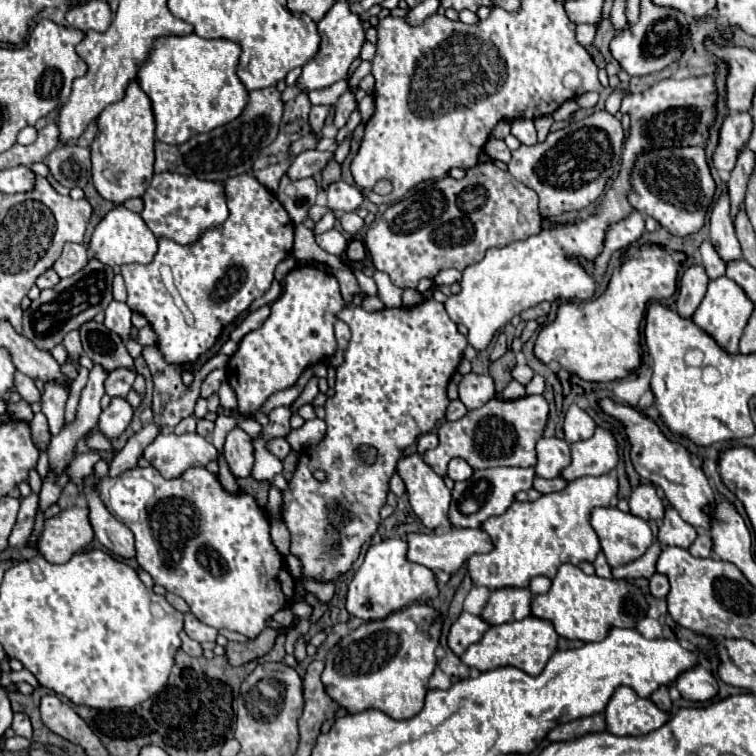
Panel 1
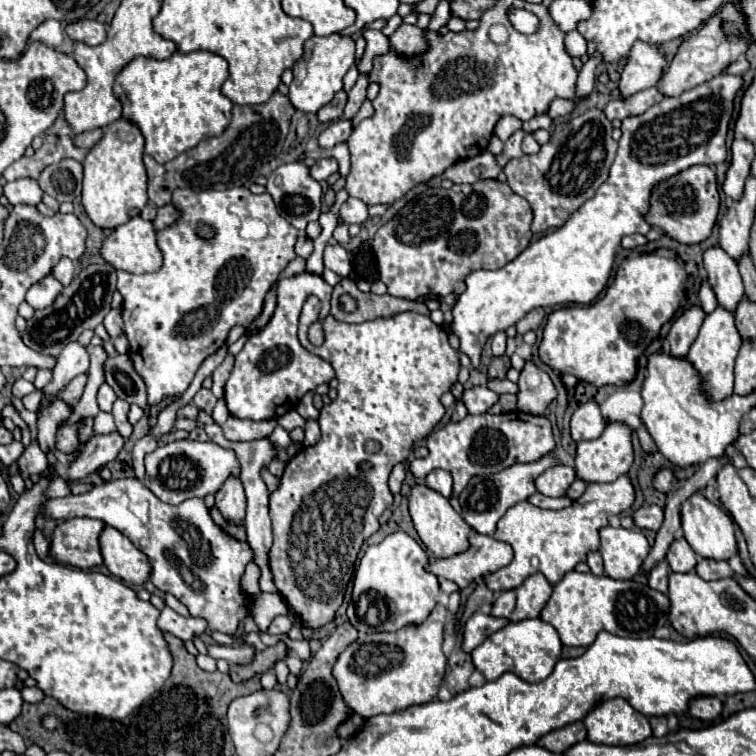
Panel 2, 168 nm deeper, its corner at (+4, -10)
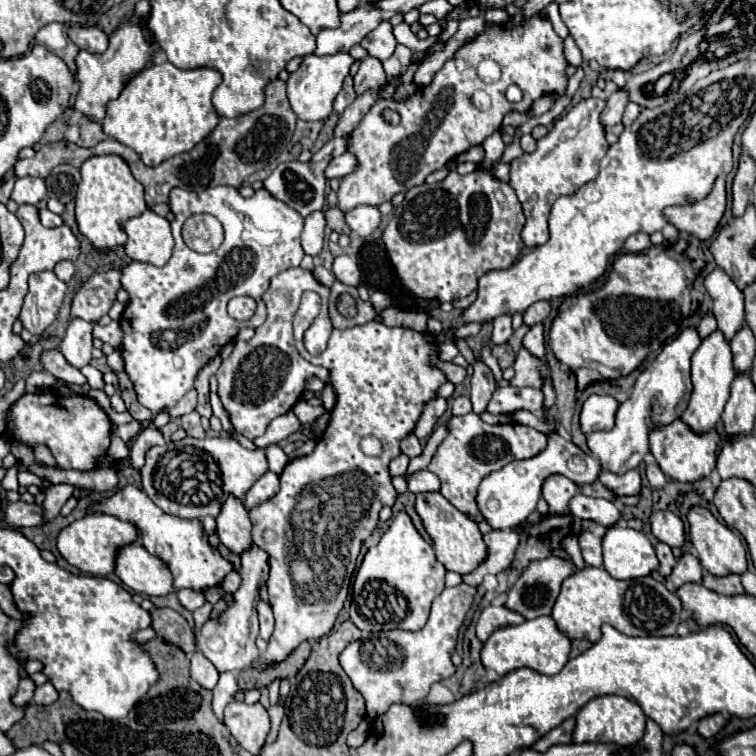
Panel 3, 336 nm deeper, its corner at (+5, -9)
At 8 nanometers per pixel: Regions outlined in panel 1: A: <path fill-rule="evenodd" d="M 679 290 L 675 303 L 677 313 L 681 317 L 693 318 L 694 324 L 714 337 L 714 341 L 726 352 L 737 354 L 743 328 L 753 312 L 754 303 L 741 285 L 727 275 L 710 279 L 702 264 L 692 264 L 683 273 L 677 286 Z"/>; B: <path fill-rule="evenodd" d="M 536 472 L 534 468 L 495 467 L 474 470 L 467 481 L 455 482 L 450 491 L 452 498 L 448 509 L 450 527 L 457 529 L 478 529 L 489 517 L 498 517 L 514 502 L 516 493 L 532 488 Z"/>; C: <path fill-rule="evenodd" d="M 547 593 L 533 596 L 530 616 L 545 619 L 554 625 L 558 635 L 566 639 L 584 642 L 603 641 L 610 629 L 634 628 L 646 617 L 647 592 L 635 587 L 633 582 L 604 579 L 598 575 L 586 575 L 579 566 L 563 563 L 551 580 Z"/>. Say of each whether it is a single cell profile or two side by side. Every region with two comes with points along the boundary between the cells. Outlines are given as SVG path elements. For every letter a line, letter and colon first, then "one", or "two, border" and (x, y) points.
A: two, border (710, 279), (706, 284), (704, 295), (691, 315), (692, 317)
B: one
C: one

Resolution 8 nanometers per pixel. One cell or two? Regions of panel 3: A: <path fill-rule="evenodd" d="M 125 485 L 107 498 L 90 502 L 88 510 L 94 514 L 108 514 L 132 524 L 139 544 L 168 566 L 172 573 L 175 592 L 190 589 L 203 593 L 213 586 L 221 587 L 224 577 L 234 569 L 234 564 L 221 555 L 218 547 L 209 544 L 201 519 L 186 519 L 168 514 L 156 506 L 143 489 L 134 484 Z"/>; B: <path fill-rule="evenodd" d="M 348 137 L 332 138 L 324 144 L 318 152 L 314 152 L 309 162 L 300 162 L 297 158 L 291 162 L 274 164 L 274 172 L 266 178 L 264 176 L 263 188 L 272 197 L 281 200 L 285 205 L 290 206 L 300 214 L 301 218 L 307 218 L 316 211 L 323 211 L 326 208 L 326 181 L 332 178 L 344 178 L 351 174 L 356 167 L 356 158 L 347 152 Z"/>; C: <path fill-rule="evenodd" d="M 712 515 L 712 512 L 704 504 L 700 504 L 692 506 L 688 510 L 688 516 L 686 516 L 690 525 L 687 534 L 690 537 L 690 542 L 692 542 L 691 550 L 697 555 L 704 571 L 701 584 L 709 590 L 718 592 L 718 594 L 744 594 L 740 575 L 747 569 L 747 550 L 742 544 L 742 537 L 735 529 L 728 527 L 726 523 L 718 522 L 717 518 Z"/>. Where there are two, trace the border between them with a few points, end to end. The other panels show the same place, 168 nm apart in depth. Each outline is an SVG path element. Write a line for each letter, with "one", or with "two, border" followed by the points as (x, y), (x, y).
A: one
B: two, border (346, 152), (344, 151), (335, 156), (327, 164), (323, 170), (324, 176), (327, 179)
C: two, border (704, 572), (715, 574), (737, 573), (739, 575)

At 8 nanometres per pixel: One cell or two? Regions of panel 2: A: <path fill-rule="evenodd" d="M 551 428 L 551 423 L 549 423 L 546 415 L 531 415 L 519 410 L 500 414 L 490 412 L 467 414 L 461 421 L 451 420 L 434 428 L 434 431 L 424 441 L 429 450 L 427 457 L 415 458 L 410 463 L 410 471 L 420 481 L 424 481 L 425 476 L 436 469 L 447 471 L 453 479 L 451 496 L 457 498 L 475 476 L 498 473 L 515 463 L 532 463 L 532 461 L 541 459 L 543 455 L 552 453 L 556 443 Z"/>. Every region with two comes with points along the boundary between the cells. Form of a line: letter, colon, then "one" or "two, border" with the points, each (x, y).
A: one

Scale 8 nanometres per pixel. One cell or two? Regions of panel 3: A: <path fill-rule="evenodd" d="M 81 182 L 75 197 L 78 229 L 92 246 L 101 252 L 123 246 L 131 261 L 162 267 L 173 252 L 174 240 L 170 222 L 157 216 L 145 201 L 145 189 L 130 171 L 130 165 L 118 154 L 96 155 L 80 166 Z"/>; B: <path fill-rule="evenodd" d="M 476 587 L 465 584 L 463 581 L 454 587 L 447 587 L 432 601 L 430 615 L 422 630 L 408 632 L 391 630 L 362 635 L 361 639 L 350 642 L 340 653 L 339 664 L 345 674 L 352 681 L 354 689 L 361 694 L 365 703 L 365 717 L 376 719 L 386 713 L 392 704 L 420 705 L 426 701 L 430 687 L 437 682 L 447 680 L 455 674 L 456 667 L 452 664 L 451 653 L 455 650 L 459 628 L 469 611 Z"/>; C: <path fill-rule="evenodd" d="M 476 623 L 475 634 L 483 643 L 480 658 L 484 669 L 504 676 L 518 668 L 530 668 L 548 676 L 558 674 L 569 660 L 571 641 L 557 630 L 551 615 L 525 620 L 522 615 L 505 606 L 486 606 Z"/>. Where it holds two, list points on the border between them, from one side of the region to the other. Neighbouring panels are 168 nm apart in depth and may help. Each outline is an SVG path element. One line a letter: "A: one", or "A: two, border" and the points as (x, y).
A: two, border (148, 208), (138, 215), (130, 217), (122, 225), (126, 235), (123, 245)
B: one
C: two, border (525, 620), (496, 629), (482, 642)

